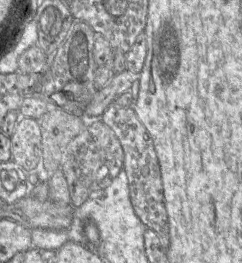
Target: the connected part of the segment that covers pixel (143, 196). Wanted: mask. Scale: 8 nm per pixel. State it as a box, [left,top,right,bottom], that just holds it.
[100,104,169,246]

